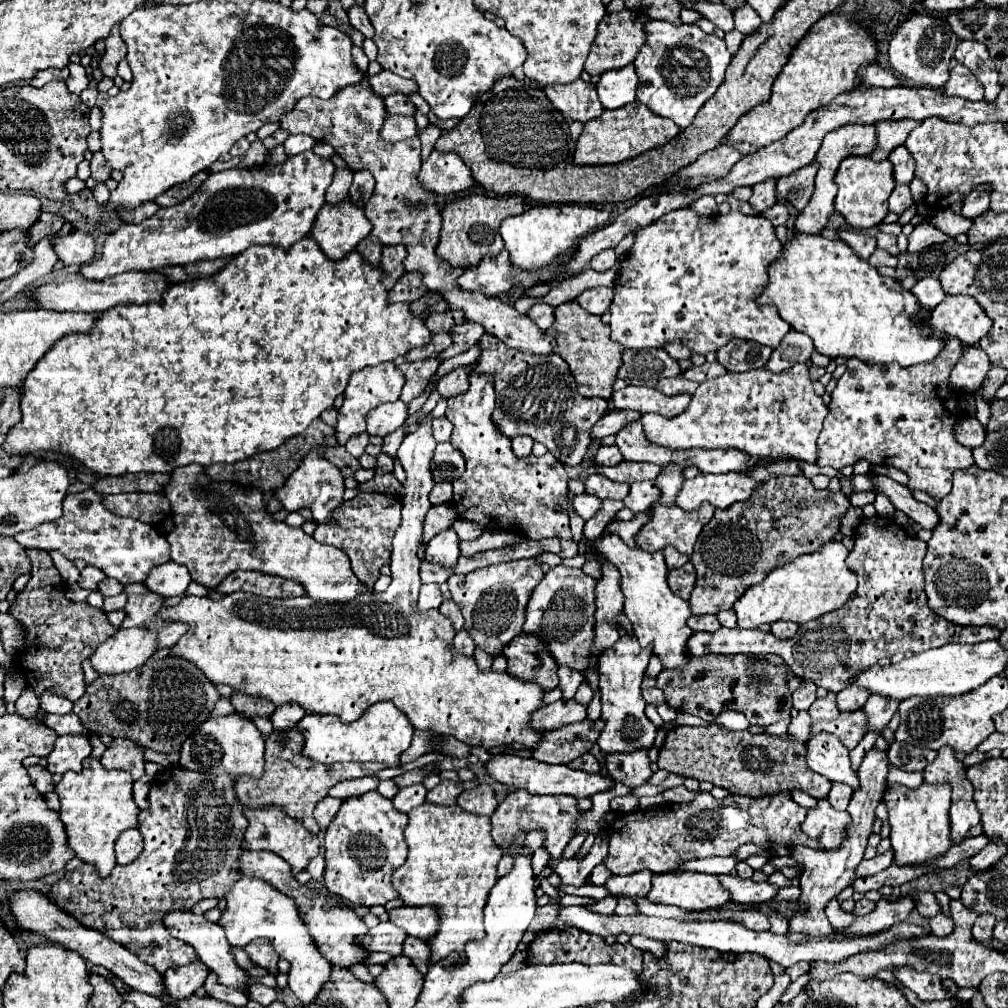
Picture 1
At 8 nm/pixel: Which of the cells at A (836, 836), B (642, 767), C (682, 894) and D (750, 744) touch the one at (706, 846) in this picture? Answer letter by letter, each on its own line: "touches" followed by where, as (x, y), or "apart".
A: touches (809, 835)
B: apart
C: touches (665, 872)
D: touches (759, 797)

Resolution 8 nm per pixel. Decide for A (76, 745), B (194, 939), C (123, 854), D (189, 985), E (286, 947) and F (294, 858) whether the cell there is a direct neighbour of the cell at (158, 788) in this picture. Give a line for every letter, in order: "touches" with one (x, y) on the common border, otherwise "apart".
A: apart
B: touches (175, 937)
C: touches (139, 853)
D: touches (179, 965)
E: touches (232, 885)
F: touches (245, 829)

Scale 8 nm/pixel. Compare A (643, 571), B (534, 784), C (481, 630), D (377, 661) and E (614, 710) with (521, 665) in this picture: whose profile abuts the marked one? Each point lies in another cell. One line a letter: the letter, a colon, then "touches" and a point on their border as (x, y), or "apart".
A: apart
B: apart
C: touches (511, 640)
D: touches (526, 680)
E: apart

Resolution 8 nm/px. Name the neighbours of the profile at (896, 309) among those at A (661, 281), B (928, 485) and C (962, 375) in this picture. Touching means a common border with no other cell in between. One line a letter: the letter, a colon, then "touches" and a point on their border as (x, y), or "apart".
A: touches (764, 289)
B: touches (900, 364)
C: apart

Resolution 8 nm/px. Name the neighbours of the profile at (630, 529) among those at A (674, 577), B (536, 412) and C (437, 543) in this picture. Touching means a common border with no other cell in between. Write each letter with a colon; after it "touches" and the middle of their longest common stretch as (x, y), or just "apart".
A: apart
B: apart
C: apart

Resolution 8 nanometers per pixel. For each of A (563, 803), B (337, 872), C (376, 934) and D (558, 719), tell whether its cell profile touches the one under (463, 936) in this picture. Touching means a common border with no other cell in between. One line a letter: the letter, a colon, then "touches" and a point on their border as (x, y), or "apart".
A: touches (491, 834)
B: touches (405, 859)
C: apart
D: apart

